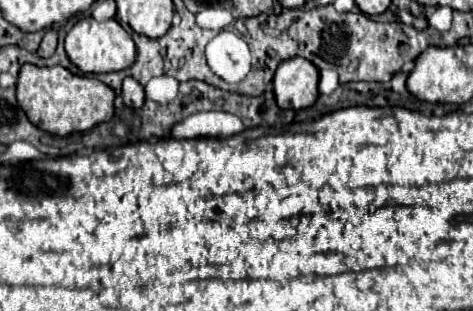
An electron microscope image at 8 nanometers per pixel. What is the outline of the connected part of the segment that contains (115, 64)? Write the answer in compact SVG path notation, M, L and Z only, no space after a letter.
M82 18L72 26L64 40L66 54L74 66L78 66L84 74L100 74L100 72L120 72L134 64L136 60L136 46L130 34L116 22L96 22L94 18Z

